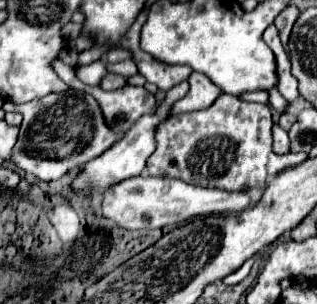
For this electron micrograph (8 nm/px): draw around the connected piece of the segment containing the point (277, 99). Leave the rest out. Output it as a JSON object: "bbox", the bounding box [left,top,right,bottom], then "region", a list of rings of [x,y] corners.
{"bbox":[269,88,289,114],"region":[[[277,88],[269,90],[269,104],[271,104],[279,114],[283,114],[283,112],[287,110],[287,106],[289,106],[289,102],[285,102],[285,98],[277,92]]]}

